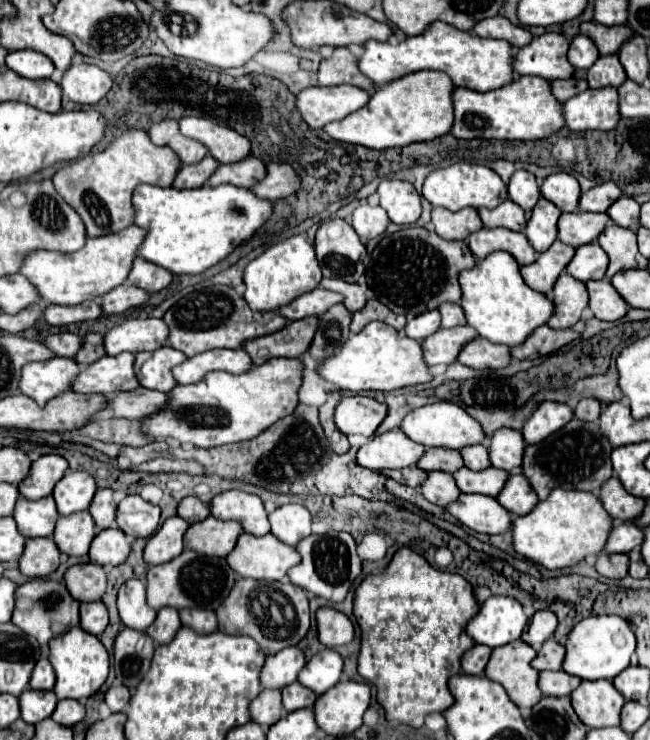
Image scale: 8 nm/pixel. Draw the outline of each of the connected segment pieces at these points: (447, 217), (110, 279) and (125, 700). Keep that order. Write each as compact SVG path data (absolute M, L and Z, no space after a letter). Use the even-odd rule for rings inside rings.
M435 207L431 213L433 231L449 241L465 241L471 233L477 233L483 223L473 207L465 207L461 211L447 211L443 207Z
M131 225L119 233L87 239L81 251L69 255L57 251L33 251L27 255L21 273L37 287L43 301L57 305L77 305L89 299L97 299L113 287L119 287L127 279L137 257L137 247L141 247L143 241L145 231L141 231L137 225Z
M111 685L109 691L105 693L105 703L109 705L111 713L123 711L129 705L129 699L131 699L131 693L125 685Z

